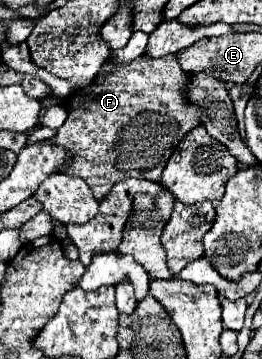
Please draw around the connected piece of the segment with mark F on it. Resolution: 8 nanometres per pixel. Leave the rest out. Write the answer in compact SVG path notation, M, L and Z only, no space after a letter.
M142 55L126 65L114 67L108 67L108 63L104 63L92 85L88 85L86 89L78 89L64 99L68 117L56 131L56 135L52 139L44 139L44 143L54 143L70 153L68 163L64 163L60 171L82 177L92 189L96 201L102 201L116 183L130 177L160 181L160 173L182 137L202 123L202 107L190 103L188 99L190 81L192 77L180 69L174 55L164 55L158 59Z

